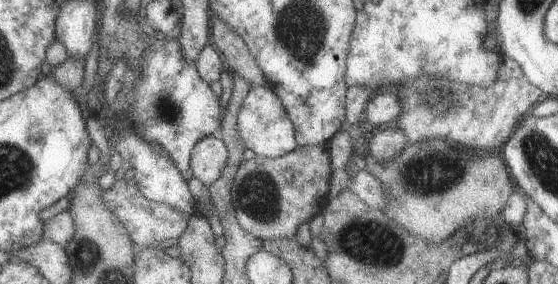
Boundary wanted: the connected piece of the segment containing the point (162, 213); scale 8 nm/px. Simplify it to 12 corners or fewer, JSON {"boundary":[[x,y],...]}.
{"boundary":[[134,179],[103,198],[138,248],[178,247],[192,217]]}

